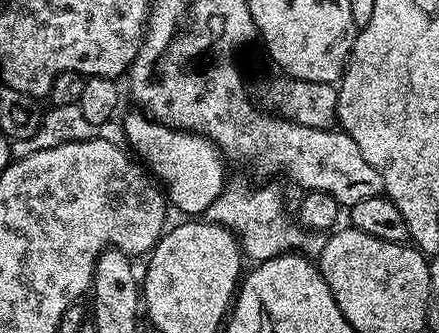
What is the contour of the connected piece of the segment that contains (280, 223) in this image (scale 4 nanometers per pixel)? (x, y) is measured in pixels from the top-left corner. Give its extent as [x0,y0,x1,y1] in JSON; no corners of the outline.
[202,185,328,263]

